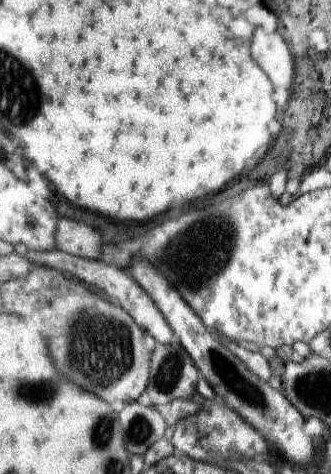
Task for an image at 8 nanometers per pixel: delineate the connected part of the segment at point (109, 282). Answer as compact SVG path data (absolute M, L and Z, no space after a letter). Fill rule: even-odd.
M55 248L50 252L33 252L32 250L21 250L23 256L41 266L47 266L59 270L69 277L75 277L94 290L100 290L109 295L112 301L117 301L120 306L133 318L133 321L144 329L156 341L156 345L170 344L174 336L173 330L162 314L162 311L153 303L153 300L145 293L145 290L133 279L129 269L120 268L115 264L108 264L103 260L90 260Z

